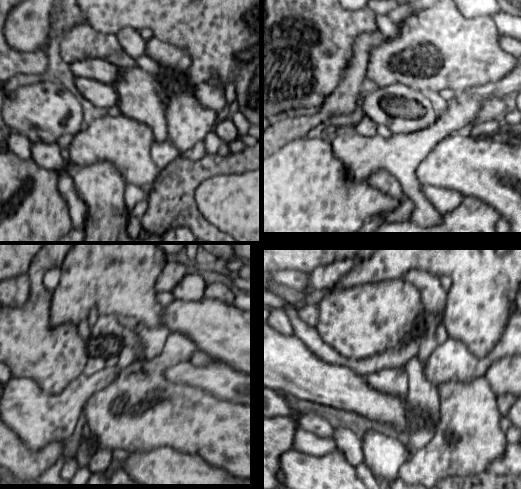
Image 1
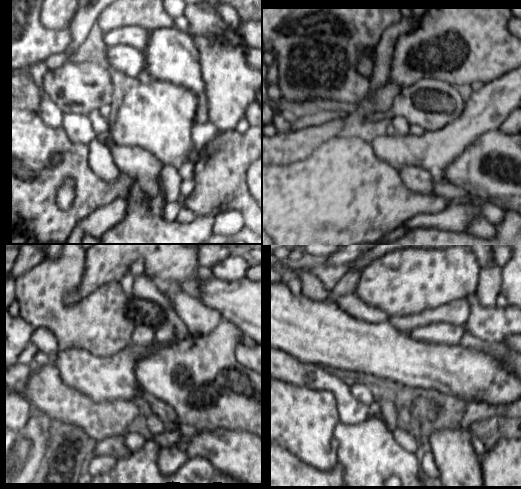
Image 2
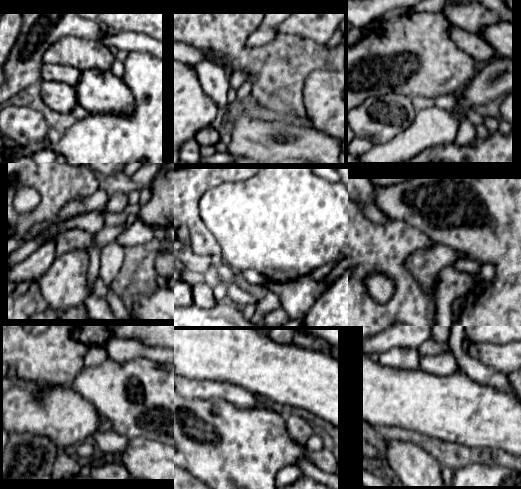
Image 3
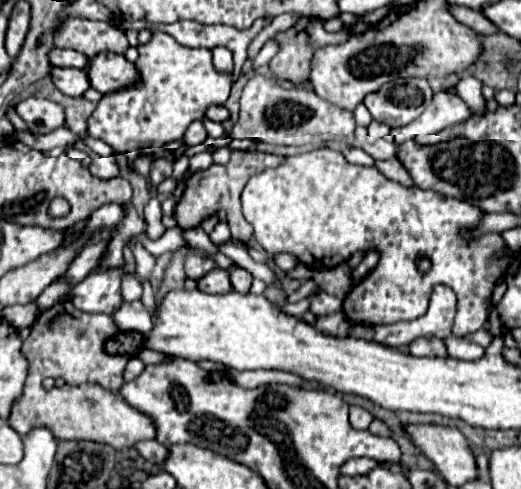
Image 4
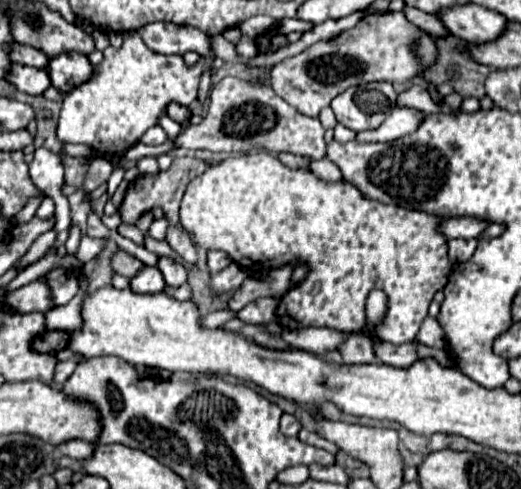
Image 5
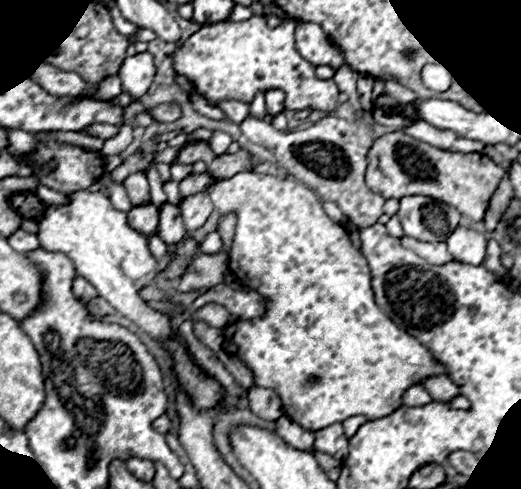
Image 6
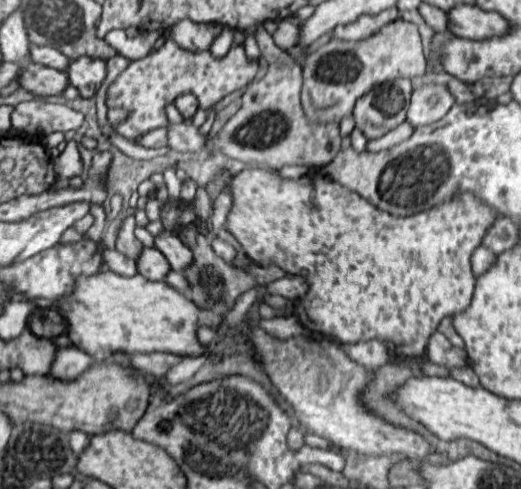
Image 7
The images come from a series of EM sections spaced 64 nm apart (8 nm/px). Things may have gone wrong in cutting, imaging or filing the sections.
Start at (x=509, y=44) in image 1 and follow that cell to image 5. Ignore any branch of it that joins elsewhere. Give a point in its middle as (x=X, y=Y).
(x=431, y=24)

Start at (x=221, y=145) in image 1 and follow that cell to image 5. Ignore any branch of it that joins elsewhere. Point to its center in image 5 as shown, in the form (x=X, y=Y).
(x=156, y=136)

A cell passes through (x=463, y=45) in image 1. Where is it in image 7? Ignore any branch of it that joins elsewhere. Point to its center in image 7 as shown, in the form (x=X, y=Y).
(x=336, y=77)

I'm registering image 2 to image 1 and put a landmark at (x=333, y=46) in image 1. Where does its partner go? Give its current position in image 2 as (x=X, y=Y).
(x=367, y=43)

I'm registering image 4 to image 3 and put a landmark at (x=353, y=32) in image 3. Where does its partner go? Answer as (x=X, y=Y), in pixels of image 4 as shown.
(x=367, y=19)

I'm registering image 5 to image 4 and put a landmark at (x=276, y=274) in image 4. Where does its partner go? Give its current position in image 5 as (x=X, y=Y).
(x=213, y=277)

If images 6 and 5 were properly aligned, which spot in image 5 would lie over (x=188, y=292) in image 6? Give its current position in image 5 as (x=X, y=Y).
(x=222, y=309)

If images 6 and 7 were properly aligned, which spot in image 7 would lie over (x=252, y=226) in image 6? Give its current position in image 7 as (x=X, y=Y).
(x=243, y=223)

